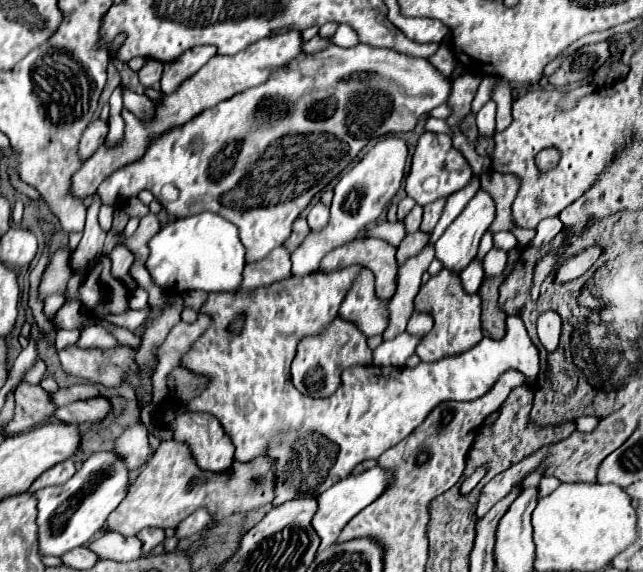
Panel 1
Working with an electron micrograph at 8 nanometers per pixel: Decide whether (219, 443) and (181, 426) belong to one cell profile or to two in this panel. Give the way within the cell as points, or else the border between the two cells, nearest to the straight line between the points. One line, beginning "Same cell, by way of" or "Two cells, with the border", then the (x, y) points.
Same cell, by way of (211, 448)

